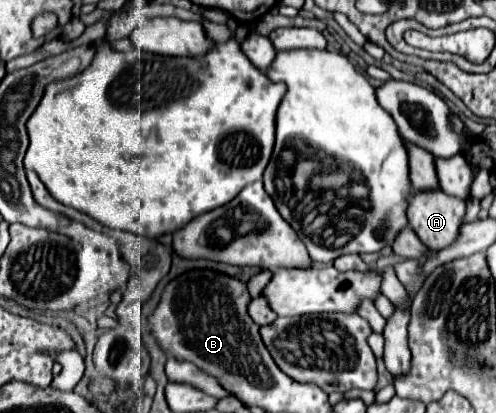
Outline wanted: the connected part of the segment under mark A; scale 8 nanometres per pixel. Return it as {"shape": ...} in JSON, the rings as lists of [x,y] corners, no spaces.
{"shape":[[[441,190],[415,192],[407,208],[409,226],[429,250],[441,250],[455,242],[465,218],[465,202]]]}

